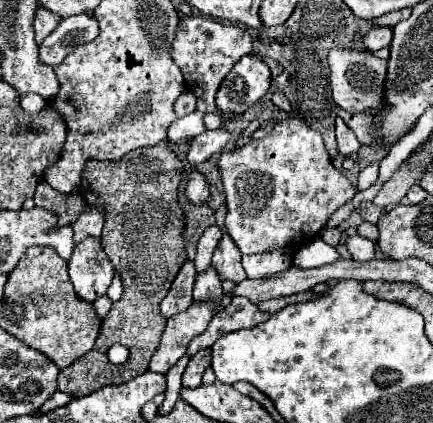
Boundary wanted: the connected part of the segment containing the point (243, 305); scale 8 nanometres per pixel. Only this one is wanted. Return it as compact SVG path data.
M232 298L228 308L224 308L210 320L208 330L190 342L188 356L194 356L202 348L210 348L222 334L236 332L240 328L254 328L254 326L266 322L268 318L270 318L270 314L258 310L250 300Z

